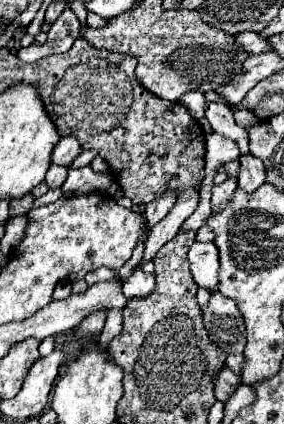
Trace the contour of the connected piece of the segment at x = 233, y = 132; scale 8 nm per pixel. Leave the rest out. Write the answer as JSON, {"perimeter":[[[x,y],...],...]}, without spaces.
{"perimeter":[[[206,102],[206,118],[208,122],[212,124],[214,132],[216,134],[222,134],[226,138],[232,138],[238,148],[240,148],[240,154],[242,156],[248,156],[248,132],[244,126],[238,126],[236,120],[234,120],[234,114],[232,110],[228,108],[228,104],[216,104],[216,102]]]}

